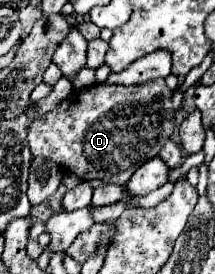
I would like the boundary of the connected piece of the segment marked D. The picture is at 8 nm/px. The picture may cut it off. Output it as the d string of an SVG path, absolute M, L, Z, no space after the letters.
M164 78L122 86L122 84L94 84L90 88L78 90L70 94L60 106L52 112L36 116L28 124L28 144L34 156L48 158L56 162L64 170L76 174L82 180L100 178L102 182L112 182L126 186L130 176L150 158L156 158L160 146L172 136L174 132L174 112L172 112L172 90L166 86Z

